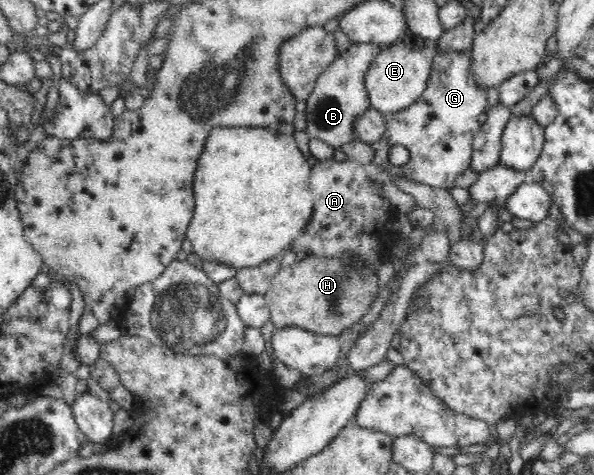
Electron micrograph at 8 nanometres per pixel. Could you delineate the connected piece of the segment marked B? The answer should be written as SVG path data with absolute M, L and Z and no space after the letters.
M352 44L319 75L313 91L306 99L307 135L321 139L334 148L341 148L347 145L347 142L351 143L357 139L356 122L370 108L370 99L365 87L365 73L375 57L381 53L380 48L377 44Z

